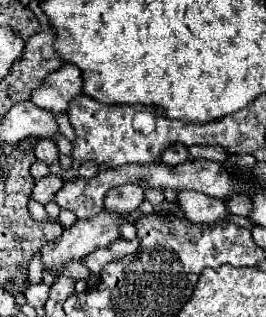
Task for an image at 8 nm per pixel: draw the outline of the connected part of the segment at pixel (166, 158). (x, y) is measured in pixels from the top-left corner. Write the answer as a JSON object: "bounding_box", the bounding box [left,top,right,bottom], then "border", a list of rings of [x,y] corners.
{"bounding_box":[159,148,185,166],"border":[[[167,148],[161,156],[159,156],[159,162],[161,164],[167,164],[167,166],[175,166],[175,164],[179,164],[179,162],[183,162],[185,160],[185,154],[177,154],[177,152],[171,152],[171,148]]]}

